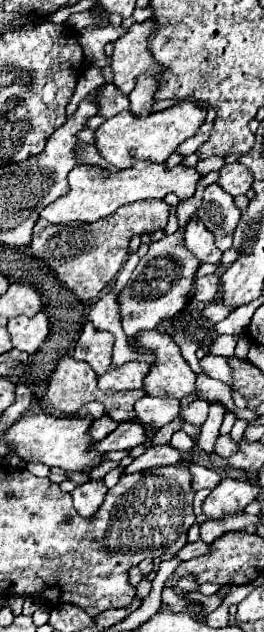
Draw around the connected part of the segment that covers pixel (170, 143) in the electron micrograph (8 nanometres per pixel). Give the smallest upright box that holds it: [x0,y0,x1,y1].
[96,101,206,169]

